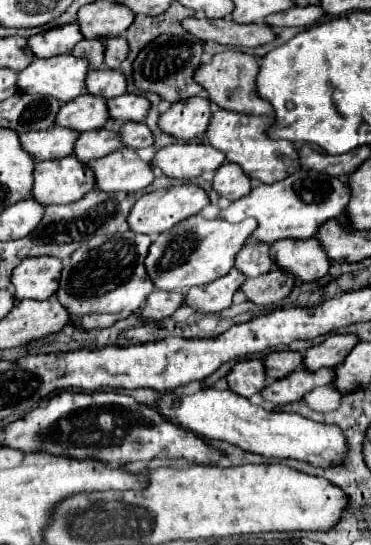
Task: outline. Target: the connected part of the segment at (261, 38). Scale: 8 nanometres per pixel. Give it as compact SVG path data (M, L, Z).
M184 18L182 28L196 36L198 40L218 42L226 46L262 46L274 40L274 32L268 24L236 24L228 18L208 20L208 18Z

